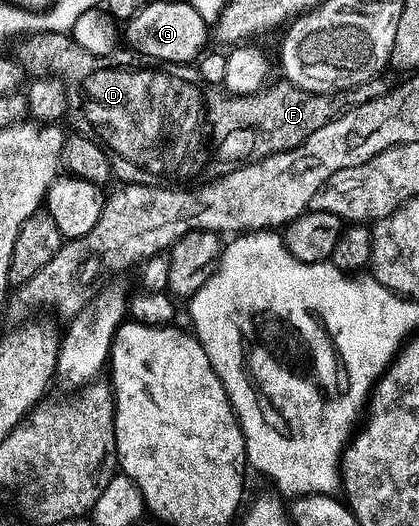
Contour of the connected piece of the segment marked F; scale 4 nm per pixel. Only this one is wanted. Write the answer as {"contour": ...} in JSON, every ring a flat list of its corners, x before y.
{"contour":[[287,81,263,89,252,96,242,97,242,107,238,107,242,115,242,125,260,129,258,144,266,147,270,143,270,151,274,154,286,153,302,145,312,134,320,129,331,118,329,96,327,94,308,93]]}

